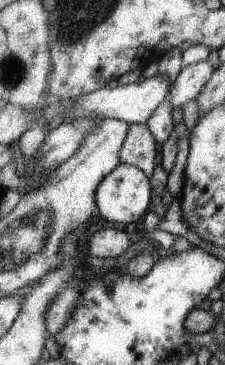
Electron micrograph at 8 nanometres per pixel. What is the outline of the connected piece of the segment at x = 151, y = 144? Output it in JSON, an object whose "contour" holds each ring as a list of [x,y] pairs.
{"contour":[[[146,124],[129,126],[125,141],[119,150],[119,157],[121,164],[135,166],[151,178],[159,163],[159,144]]]}

